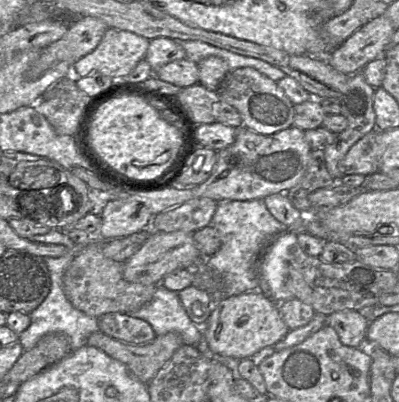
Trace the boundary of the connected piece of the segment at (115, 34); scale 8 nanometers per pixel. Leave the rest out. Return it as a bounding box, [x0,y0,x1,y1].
[72,28,150,78]

